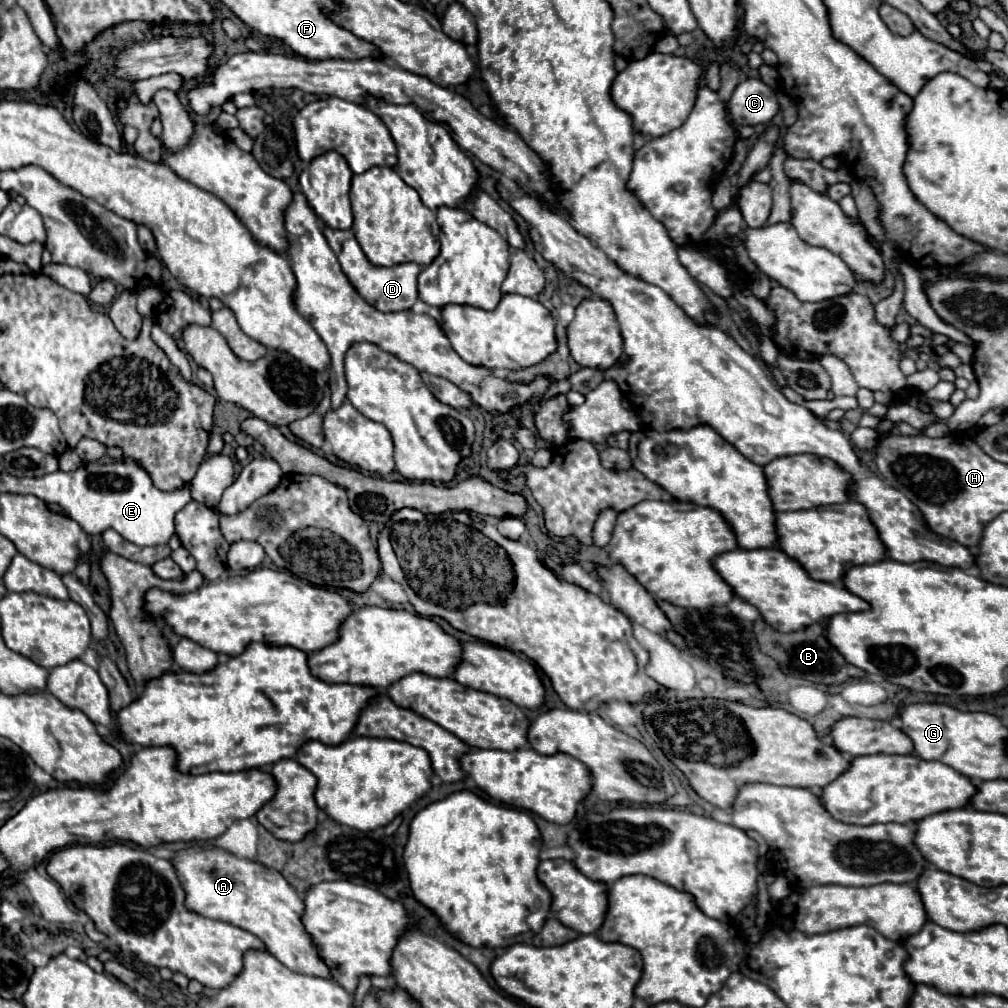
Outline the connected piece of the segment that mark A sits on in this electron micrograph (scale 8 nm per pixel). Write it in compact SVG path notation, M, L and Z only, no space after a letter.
M185 848L175 852L171 864L185 890L187 910L255 934L263 940L265 950L293 972L329 978L329 968L319 960L317 950L301 924L305 908L303 898L279 872L259 862L237 858L221 848Z

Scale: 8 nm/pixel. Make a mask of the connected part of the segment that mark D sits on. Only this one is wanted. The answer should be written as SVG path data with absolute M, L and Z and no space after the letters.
M325 228L323 230L331 250L335 252L345 276L349 278L349 282L353 284L353 288L361 294L363 300L367 300L371 306L375 306L381 312L397 312L397 310L409 310L415 300L417 300L417 276L421 272L419 264L413 262L405 262L405 264L397 264L391 268L383 268L383 266L375 266L367 260L367 256L363 254L361 246L357 244L355 236L351 230L333 230L333 228Z

